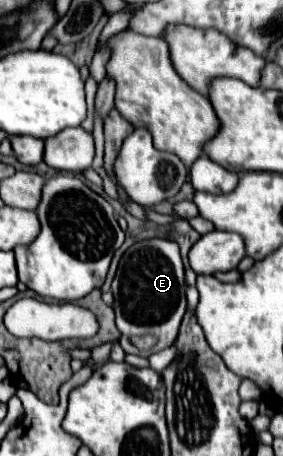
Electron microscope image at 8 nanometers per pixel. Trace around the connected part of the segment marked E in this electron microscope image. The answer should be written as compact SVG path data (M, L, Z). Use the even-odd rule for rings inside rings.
M148 238L132 244L120 260L120 266L112 282L112 294L114 294L116 326L122 332L122 338L118 342L126 354L148 358L150 354L160 352L170 344L174 344L182 316L186 312L184 264L180 258L178 244L166 238ZM144 334L158 336L158 344L148 352L140 352L130 342L130 336L144 336Z

